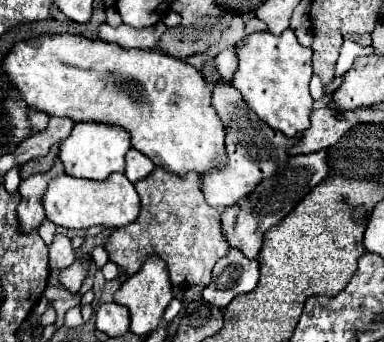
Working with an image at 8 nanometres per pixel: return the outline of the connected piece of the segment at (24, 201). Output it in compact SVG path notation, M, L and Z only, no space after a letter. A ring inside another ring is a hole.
M57 156L57 160L53 162L53 168L45 174L39 176L29 176L25 180L21 180L19 192L21 192L21 204L17 206L17 214L21 220L21 228L25 232L39 228L43 218L45 218L45 210L41 208L41 194L45 194L45 186L53 176L61 176L65 174L65 168Z

